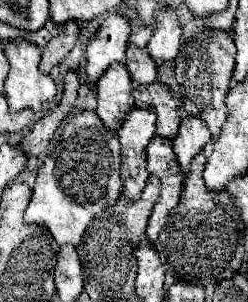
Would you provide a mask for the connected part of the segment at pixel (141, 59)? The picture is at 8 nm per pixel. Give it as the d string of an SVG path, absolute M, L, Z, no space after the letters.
M129 44L127 48L127 68L131 72L133 84L151 84L157 80L157 64L155 60L149 56L147 48L139 48L135 44Z

